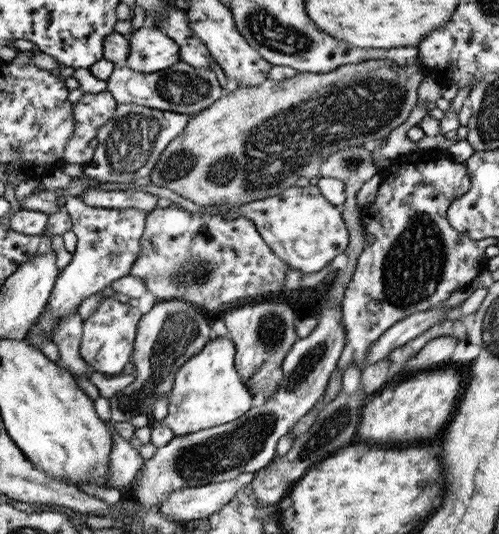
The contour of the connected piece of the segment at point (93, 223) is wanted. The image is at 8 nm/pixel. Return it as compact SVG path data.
M62 196L66 204L64 209L72 219L72 230L77 237L77 249L72 259L55 282L53 293L41 313L36 326L26 334L26 340L37 349L42 350L46 337L53 338L54 327L62 317L78 313L79 305L107 285L126 275L130 275L131 266L138 259L142 250L142 235L145 233L147 215L139 208L107 209L89 207L81 197Z

